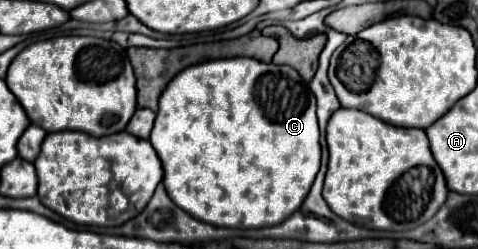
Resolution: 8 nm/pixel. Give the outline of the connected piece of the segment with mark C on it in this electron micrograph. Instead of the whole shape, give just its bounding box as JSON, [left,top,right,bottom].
[150,57,320,229]

